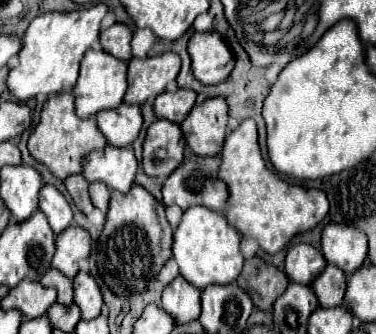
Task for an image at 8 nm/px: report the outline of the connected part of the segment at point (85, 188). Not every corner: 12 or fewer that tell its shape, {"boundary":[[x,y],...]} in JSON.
{"boundary":[[83,174],[65,178],[73,202],[83,214],[95,208],[89,202],[89,182]]}

